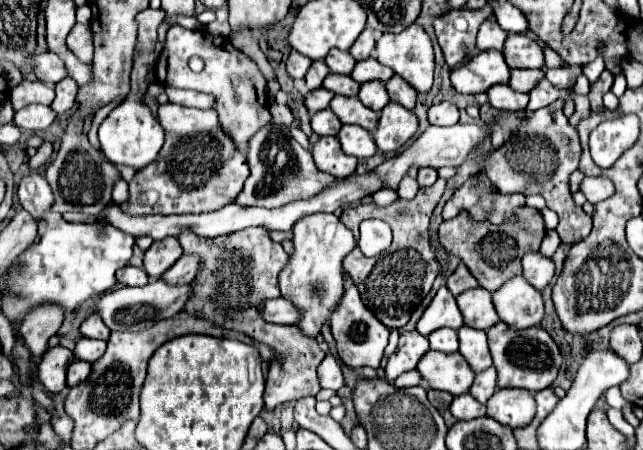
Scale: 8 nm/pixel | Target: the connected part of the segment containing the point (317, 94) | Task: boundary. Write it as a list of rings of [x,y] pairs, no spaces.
[[[324,87],[310,91],[310,93],[306,95],[306,107],[308,107],[308,113],[314,115],[314,113],[326,109],[326,107],[330,105],[332,97],[334,97],[332,91],[328,91],[328,89],[324,89]]]

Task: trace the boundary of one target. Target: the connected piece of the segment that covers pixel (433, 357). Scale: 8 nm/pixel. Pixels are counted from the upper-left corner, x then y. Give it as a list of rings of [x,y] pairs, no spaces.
[[[428,351],[416,369],[430,389],[448,391],[452,395],[466,393],[474,381],[474,371],[460,353]]]

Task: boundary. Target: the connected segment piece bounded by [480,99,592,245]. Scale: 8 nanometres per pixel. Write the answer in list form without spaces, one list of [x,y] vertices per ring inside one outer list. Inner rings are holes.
[[[558,99],[556,103],[550,103],[548,107],[530,113],[522,129],[516,135],[512,135],[504,143],[504,147],[490,151],[482,159],[480,169],[488,173],[490,181],[498,187],[500,193],[542,195],[546,199],[546,207],[556,211],[560,217],[556,231],[562,243],[574,245],[590,235],[592,219],[588,213],[584,213],[582,207],[576,207],[568,189],[568,177],[572,171],[578,169],[582,149],[578,141],[578,131],[570,127],[568,119],[562,113],[562,105],[564,99]]]

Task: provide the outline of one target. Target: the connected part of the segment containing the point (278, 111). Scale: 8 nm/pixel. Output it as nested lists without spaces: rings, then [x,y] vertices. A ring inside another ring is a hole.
[[[274,103],[270,105],[270,113],[274,115],[274,123],[260,129],[250,139],[250,145],[248,145],[250,177],[246,179],[244,191],[236,199],[236,203],[242,207],[282,207],[290,201],[308,199],[312,195],[318,195],[320,191],[324,191],[324,187],[336,181],[332,175],[318,171],[312,159],[312,153],[306,151],[302,145],[298,145],[290,137],[286,125],[294,121],[294,115],[288,109],[288,105]],[[286,155],[288,155],[288,171],[286,171]]]

